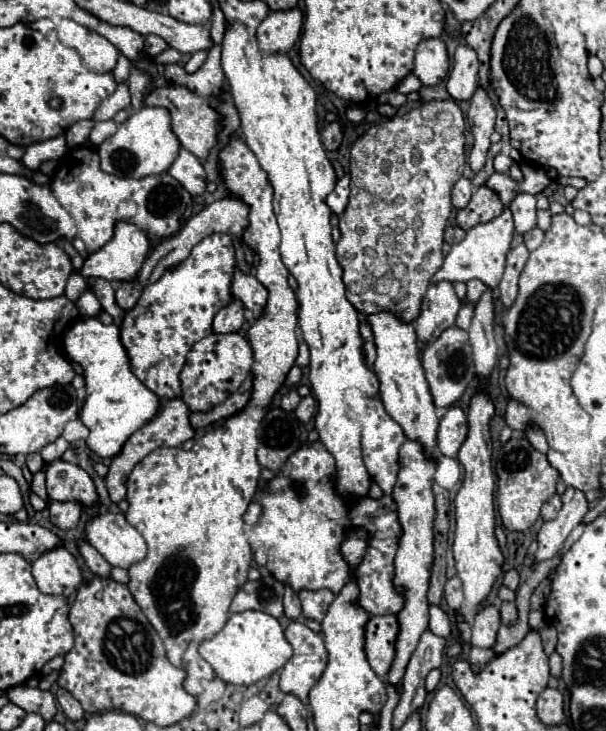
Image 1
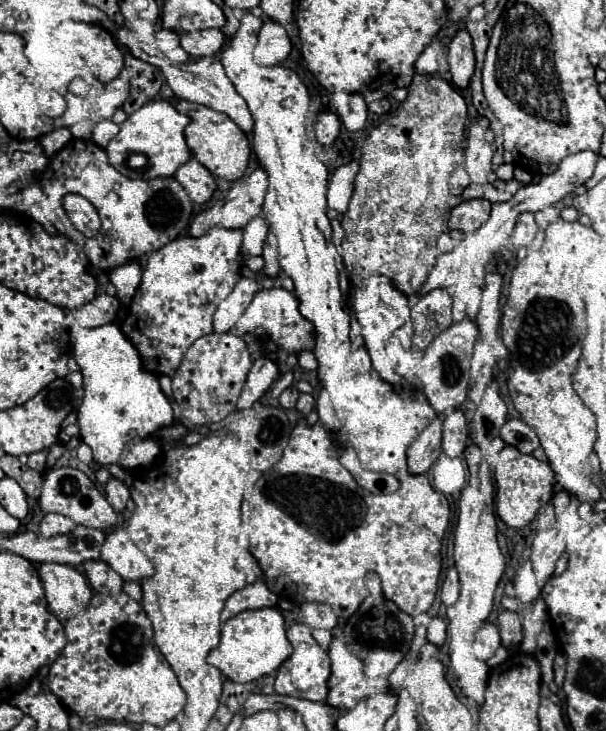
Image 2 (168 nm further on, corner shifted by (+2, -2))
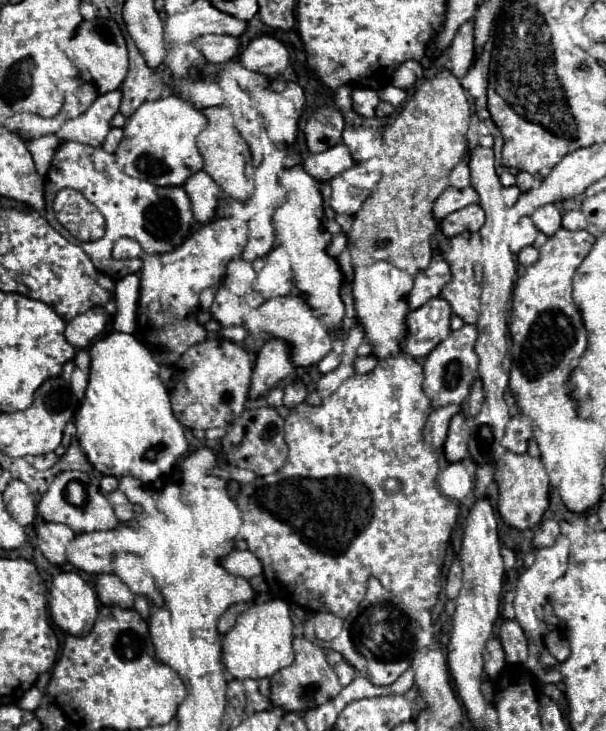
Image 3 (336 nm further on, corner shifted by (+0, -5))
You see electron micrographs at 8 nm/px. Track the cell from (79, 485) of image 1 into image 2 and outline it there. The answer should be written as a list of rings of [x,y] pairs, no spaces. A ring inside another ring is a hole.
[[[57,467],[51,469],[43,481],[43,491],[39,497],[39,505],[45,513],[61,513],[71,517],[75,523],[95,527],[95,529],[111,529],[117,523],[117,511],[109,505],[109,501],[99,493],[93,481],[79,469],[73,467]]]

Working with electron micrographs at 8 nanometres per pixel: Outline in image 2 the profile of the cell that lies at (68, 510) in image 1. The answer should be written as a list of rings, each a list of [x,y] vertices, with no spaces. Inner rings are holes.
[[[47,513],[43,517],[39,529],[41,529],[41,537],[49,539],[49,537],[55,537],[55,535],[71,533],[75,529],[75,521],[65,517],[65,515],[59,515],[59,513]]]

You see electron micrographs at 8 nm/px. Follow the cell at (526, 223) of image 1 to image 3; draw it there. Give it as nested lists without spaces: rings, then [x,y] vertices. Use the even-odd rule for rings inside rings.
[[[521,218],[521,220],[517,222],[515,234],[511,236],[511,252],[517,254],[521,248],[533,244],[535,236],[537,236],[537,230],[535,230],[531,218]]]

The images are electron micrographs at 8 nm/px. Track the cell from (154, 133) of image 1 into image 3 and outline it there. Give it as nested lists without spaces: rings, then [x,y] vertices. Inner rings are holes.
[[[167,96],[143,102],[123,128],[123,140],[115,152],[121,172],[153,182],[155,186],[181,186],[193,172],[201,170],[201,156],[195,146],[195,136],[203,130],[205,116],[181,96]]]

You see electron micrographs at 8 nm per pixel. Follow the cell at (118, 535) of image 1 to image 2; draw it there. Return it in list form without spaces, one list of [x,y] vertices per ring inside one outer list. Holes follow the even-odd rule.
[[[123,527],[113,529],[101,547],[101,559],[113,567],[125,581],[141,581],[155,573],[151,561],[131,543]]]

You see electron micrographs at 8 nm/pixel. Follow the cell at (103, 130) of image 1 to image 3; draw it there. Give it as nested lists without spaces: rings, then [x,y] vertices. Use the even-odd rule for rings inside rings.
[[[111,128],[111,132],[107,134],[107,138],[105,138],[105,142],[103,142],[101,148],[109,150],[109,152],[115,152],[117,146],[119,146],[119,142],[121,142],[121,138],[123,138],[123,132],[119,128]]]

